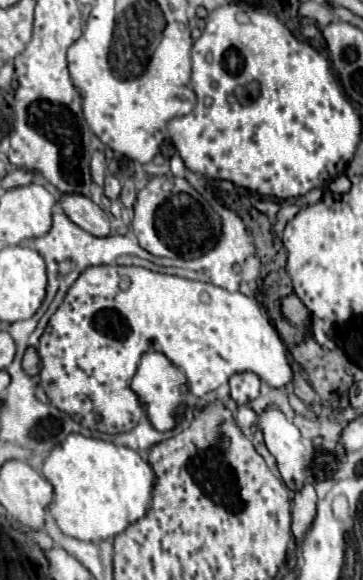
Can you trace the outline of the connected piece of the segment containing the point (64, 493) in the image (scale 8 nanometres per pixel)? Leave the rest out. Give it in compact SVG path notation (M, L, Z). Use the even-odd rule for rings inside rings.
M82 434L66 436L44 460L42 474L54 486L54 498L52 504L48 504L48 512L58 528L66 536L88 542L114 538L124 532L128 524L142 518L150 506L154 488L150 464L134 450ZM126 480L128 486L124 484Z

